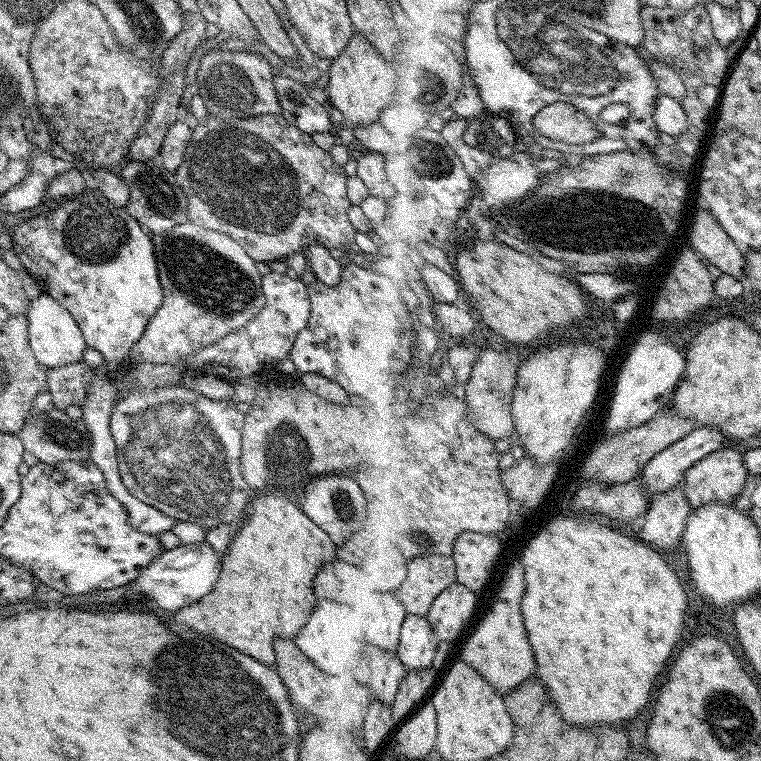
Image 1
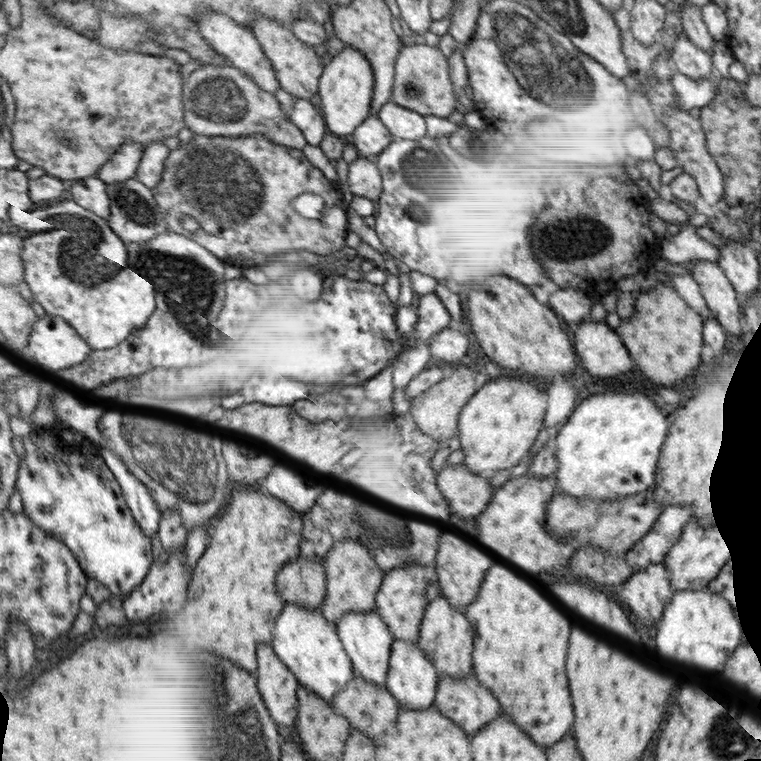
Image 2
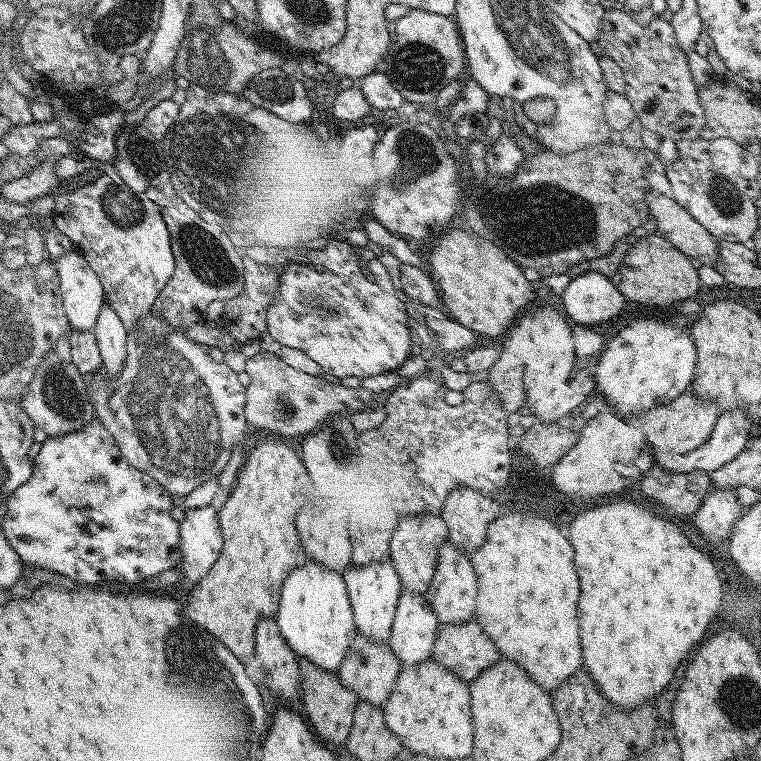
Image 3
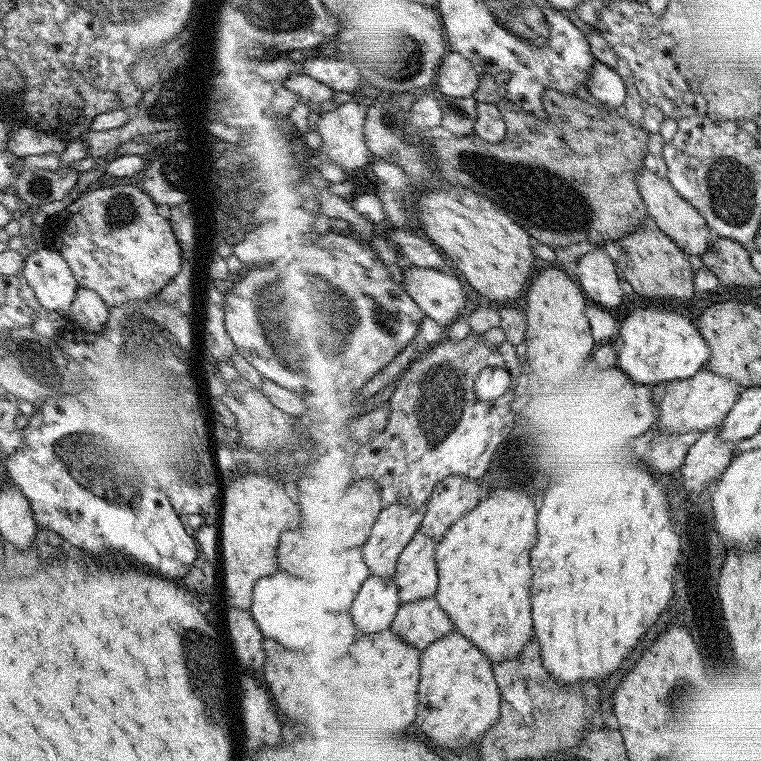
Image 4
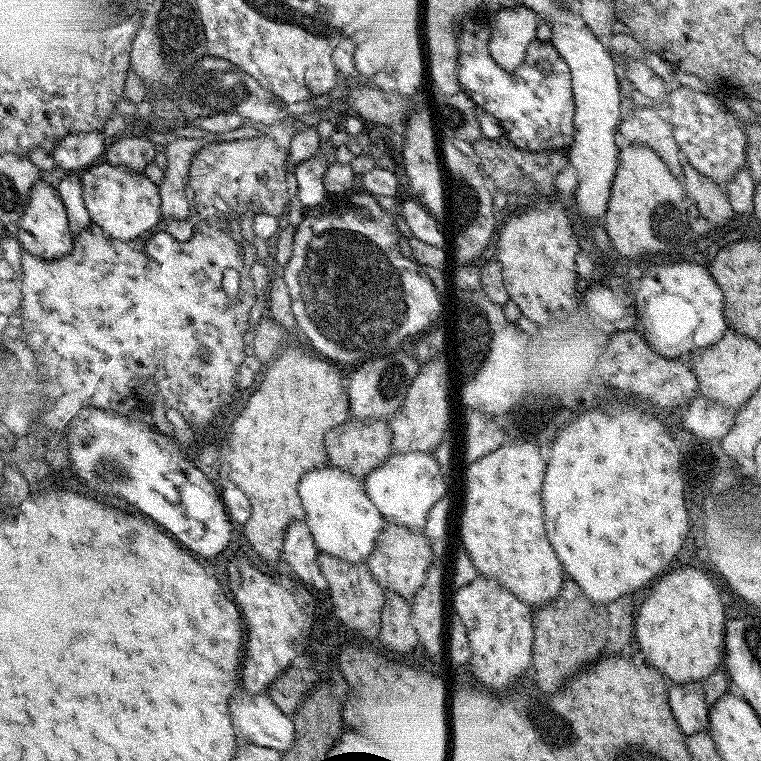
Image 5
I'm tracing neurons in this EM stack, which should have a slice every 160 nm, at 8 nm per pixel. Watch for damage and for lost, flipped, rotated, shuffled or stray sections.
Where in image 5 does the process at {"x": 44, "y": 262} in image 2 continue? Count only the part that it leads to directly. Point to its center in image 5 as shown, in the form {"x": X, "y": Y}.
{"x": 127, "y": 204}

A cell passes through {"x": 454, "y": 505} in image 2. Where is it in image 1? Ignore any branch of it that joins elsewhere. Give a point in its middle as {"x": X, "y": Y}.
{"x": 527, "y": 483}

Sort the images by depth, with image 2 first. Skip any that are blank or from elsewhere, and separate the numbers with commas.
2, 1, 3, 4, 5

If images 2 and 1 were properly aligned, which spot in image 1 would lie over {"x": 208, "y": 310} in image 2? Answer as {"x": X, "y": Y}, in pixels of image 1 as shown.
{"x": 251, "y": 313}

